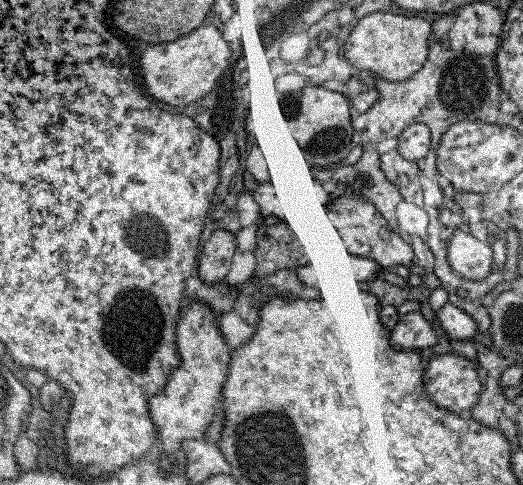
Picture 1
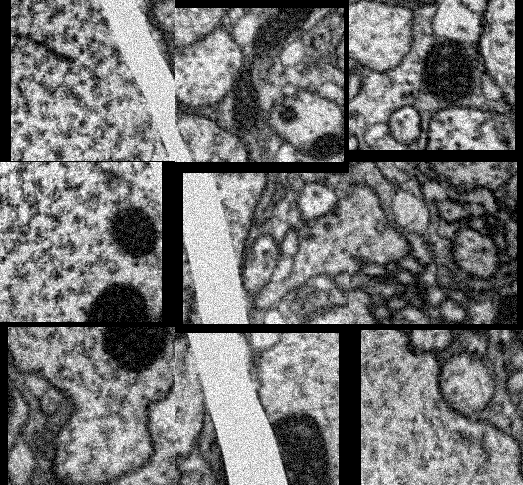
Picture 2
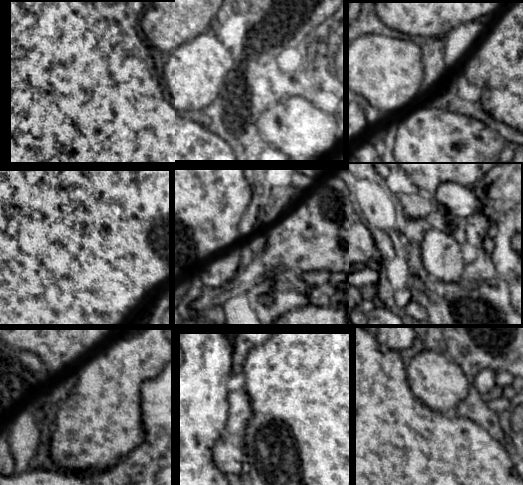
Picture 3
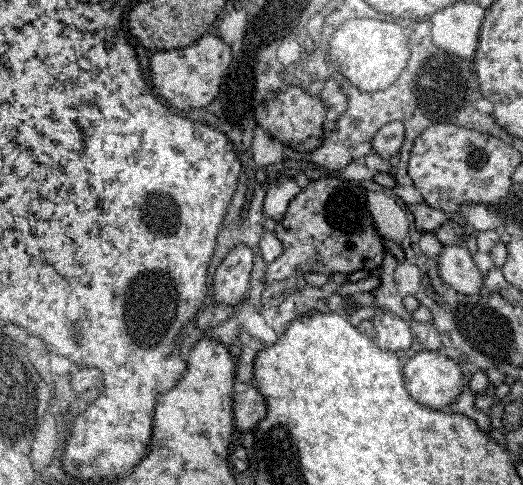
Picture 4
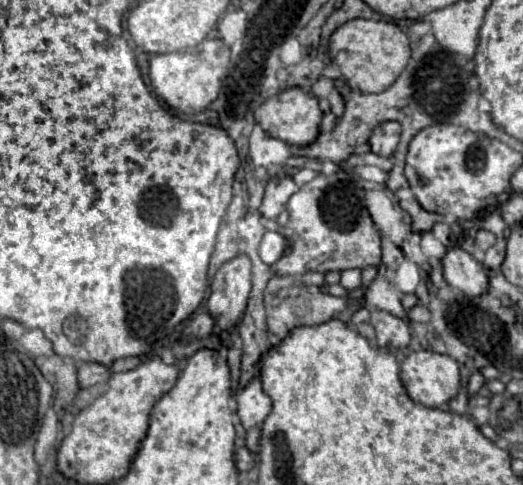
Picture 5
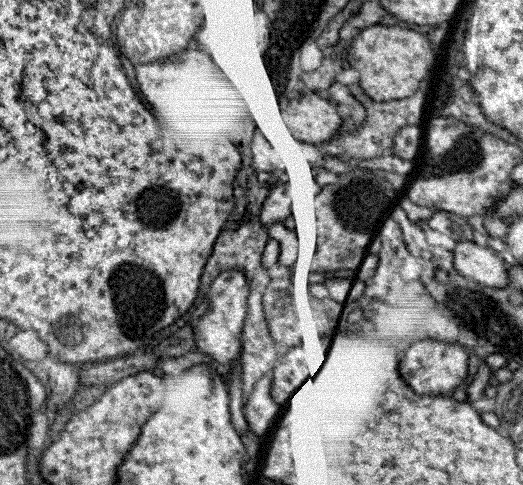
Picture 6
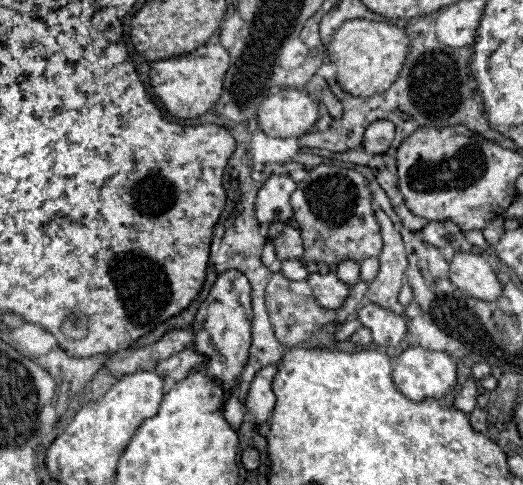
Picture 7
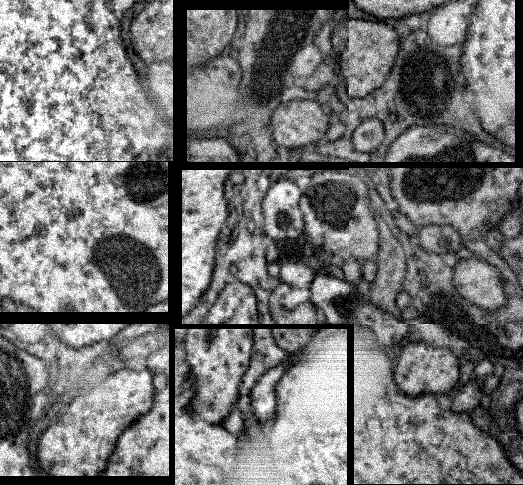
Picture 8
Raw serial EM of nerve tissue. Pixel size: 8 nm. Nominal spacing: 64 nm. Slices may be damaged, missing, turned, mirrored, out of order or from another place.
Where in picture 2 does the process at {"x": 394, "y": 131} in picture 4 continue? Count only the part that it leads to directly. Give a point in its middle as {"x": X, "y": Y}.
{"x": 405, "y": 124}

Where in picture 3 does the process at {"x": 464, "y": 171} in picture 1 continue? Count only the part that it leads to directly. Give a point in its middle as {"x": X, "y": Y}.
{"x": 436, "y": 146}

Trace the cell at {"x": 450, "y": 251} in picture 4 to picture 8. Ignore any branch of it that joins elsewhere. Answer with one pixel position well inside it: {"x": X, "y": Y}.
{"x": 478, "y": 282}

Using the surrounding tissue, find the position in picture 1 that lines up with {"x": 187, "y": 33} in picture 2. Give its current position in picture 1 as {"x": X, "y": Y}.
{"x": 172, "y": 31}

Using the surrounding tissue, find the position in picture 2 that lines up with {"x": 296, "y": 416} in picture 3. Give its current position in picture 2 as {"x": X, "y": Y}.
{"x": 317, "y": 415}

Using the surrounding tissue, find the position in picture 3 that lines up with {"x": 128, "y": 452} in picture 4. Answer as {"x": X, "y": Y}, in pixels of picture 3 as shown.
{"x": 112, "y": 444}

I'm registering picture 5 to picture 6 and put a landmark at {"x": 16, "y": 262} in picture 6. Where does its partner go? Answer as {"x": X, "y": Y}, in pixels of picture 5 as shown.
{"x": 21, "y": 258}

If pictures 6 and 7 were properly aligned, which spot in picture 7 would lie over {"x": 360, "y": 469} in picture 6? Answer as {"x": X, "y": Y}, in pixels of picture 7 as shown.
{"x": 362, "y": 478}

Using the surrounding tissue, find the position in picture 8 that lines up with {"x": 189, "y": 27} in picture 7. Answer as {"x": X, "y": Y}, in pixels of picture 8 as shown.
{"x": 201, "y": 36}

